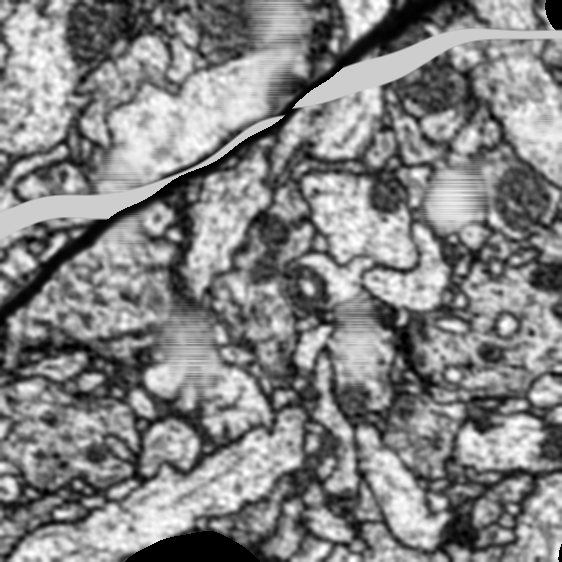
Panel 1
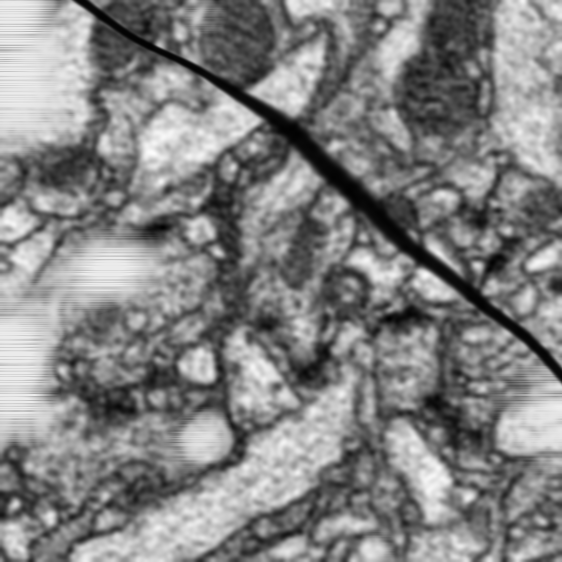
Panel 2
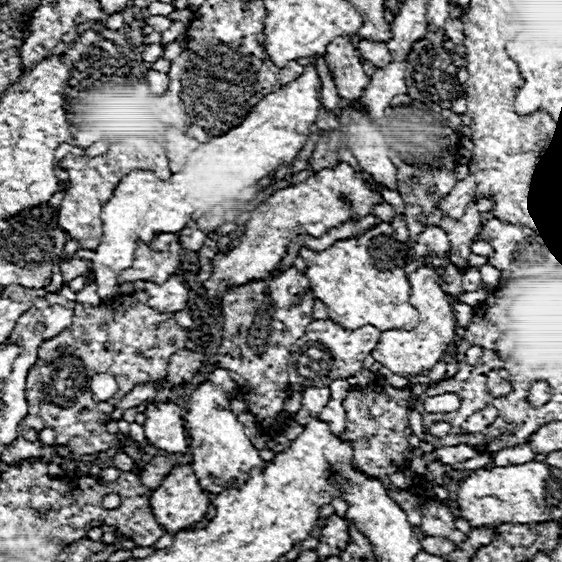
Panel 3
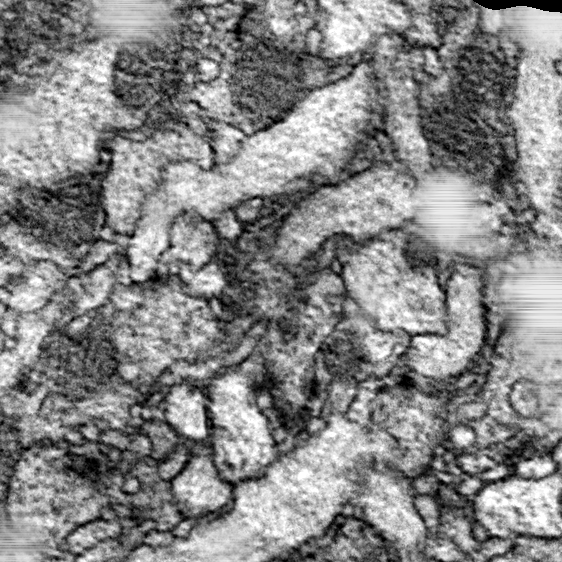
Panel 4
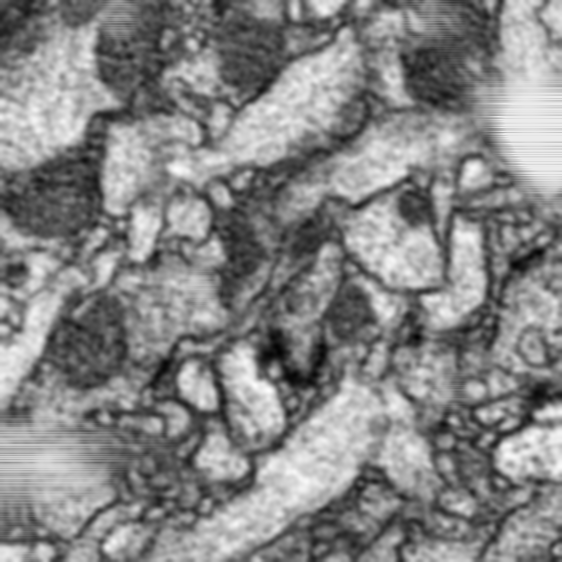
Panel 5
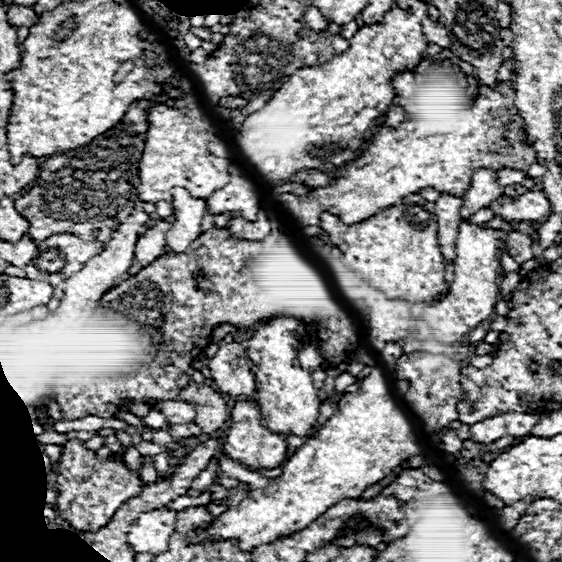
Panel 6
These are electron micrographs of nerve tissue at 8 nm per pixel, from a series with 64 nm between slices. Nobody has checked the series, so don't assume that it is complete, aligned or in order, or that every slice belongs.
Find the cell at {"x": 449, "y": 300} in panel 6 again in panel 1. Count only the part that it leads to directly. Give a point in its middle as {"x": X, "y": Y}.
{"x": 415, "y": 291}

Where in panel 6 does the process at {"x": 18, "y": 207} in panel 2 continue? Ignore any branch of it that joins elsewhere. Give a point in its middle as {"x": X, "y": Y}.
{"x": 20, "y": 254}

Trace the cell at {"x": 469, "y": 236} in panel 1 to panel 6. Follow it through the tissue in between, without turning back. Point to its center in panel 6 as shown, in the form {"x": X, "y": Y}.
{"x": 520, "y": 245}

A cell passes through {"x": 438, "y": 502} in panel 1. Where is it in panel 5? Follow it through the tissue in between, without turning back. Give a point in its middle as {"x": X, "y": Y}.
{"x": 447, "y": 528}

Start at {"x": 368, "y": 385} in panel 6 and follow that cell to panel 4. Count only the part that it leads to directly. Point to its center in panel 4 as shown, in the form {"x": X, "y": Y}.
{"x": 347, "y": 464}

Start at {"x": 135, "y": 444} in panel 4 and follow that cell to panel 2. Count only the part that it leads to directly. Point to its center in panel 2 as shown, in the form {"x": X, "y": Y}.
{"x": 157, "y": 398}

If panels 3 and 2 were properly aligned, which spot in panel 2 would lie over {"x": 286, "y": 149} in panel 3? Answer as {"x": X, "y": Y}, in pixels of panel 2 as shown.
{"x": 297, "y": 110}

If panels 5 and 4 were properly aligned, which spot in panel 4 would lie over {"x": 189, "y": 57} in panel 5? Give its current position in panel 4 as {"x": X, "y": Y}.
{"x": 205, "y": 81}

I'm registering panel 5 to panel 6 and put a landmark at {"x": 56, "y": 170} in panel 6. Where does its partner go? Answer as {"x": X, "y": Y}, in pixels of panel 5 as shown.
{"x": 22, "y": 182}

